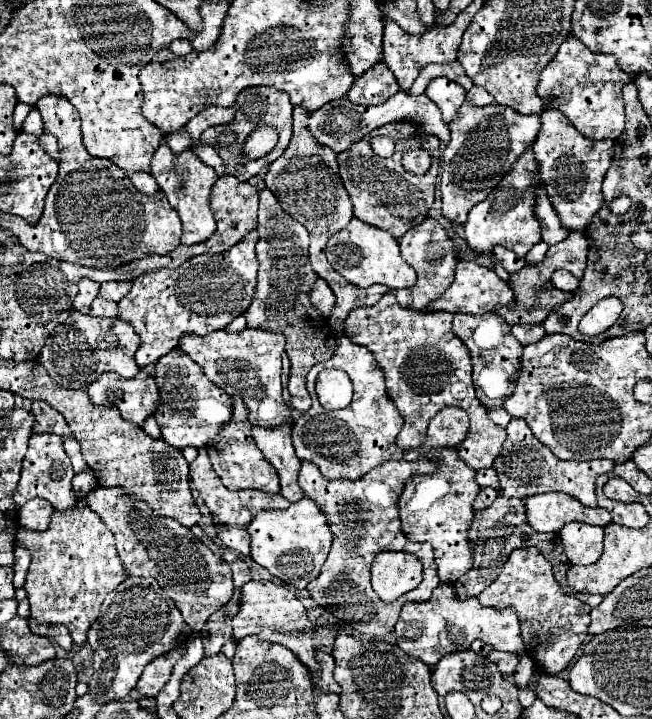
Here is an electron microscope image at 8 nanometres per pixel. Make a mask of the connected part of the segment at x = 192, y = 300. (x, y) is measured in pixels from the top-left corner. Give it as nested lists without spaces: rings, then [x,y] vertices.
[[[257,231],[249,233],[227,253],[219,253],[215,257],[199,255],[179,269],[159,269],[133,281],[131,291],[119,303],[119,319],[131,323],[135,333],[141,337],[141,347],[135,355],[139,367],[147,367],[175,349],[183,333],[209,335],[225,329],[235,317],[249,309],[259,269],[255,257],[257,237]]]

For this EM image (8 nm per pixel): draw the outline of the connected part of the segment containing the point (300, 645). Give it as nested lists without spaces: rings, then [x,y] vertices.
[[[249,581],[247,585],[243,585],[243,605],[233,619],[233,637],[243,639],[245,635],[257,635],[263,641],[285,645],[315,675],[313,627],[311,627],[311,621],[307,617],[305,607],[287,587],[275,585],[275,583],[269,583],[269,581],[267,583]]]

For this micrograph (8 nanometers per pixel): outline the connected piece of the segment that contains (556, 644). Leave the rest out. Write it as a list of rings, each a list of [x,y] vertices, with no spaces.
[[[537,547],[515,549],[501,575],[479,595],[479,601],[483,605],[493,605],[495,609],[513,607],[517,611],[527,655],[531,655],[537,666],[544,667],[548,674],[556,675],[567,668],[587,637],[591,607],[559,587],[553,577],[551,563]]]

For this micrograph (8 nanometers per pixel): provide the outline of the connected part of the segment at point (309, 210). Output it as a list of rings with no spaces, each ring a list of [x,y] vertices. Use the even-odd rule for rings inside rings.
[[[295,109],[293,111],[293,139],[287,147],[287,151],[269,165],[269,173],[265,177],[265,185],[275,193],[277,201],[281,203],[281,207],[293,217],[297,219],[301,225],[305,225],[305,229],[311,235],[311,249],[309,249],[309,257],[311,257],[311,265],[317,271],[317,275],[321,279],[327,281],[327,285],[333,289],[335,293],[335,309],[331,311],[328,321],[329,327],[335,335],[343,335],[343,321],[347,319],[347,315],[353,309],[359,307],[371,307],[375,305],[389,289],[383,285],[373,285],[369,289],[359,289],[355,285],[351,285],[349,281],[345,281],[329,263],[325,257],[325,247],[331,235],[335,235],[337,231],[345,229],[347,223],[353,219],[353,207],[351,207],[351,199],[343,187],[343,181],[339,177],[339,167],[337,167],[337,155],[331,149],[323,149],[321,145],[315,145],[315,141],[311,141],[311,133],[307,133],[305,129],[305,121],[311,113],[307,113],[305,109]]]

